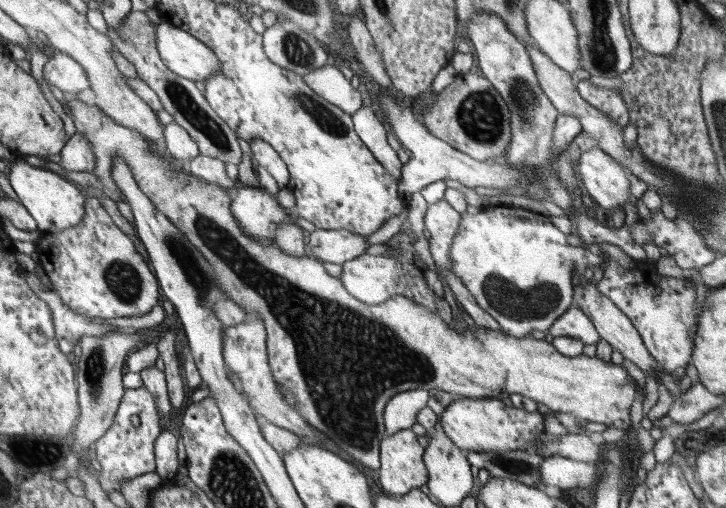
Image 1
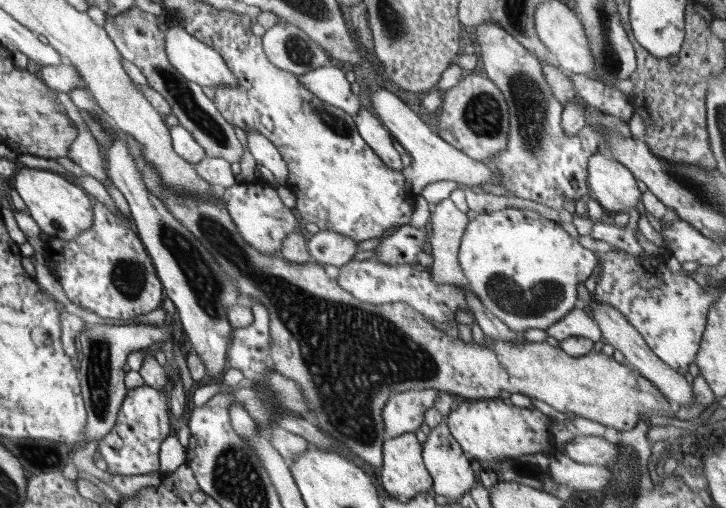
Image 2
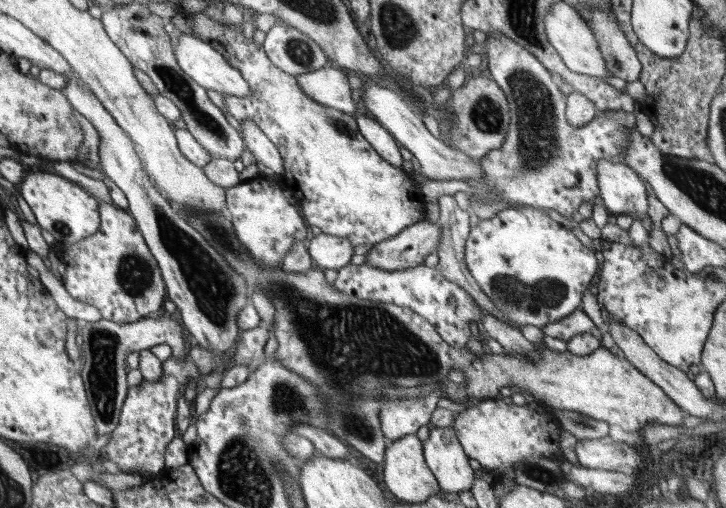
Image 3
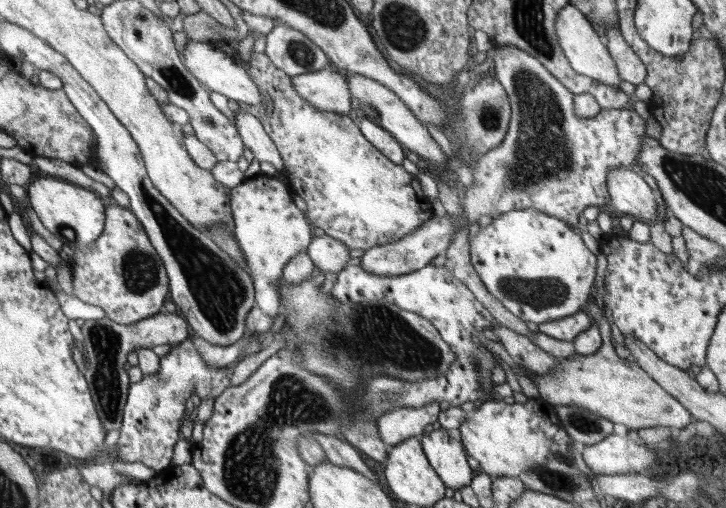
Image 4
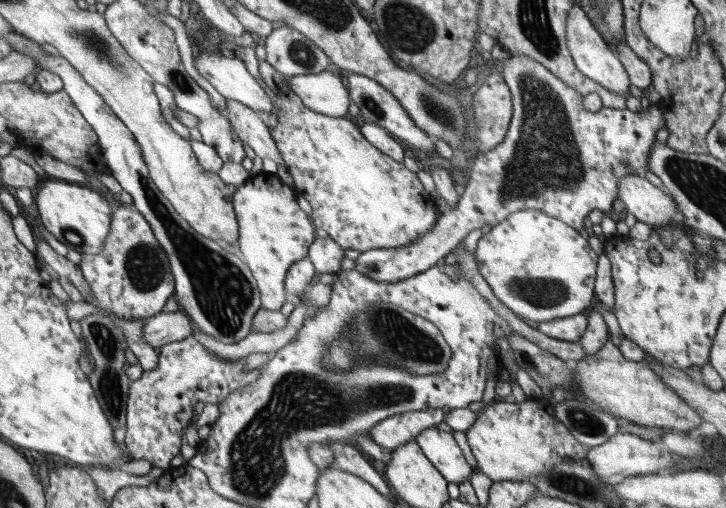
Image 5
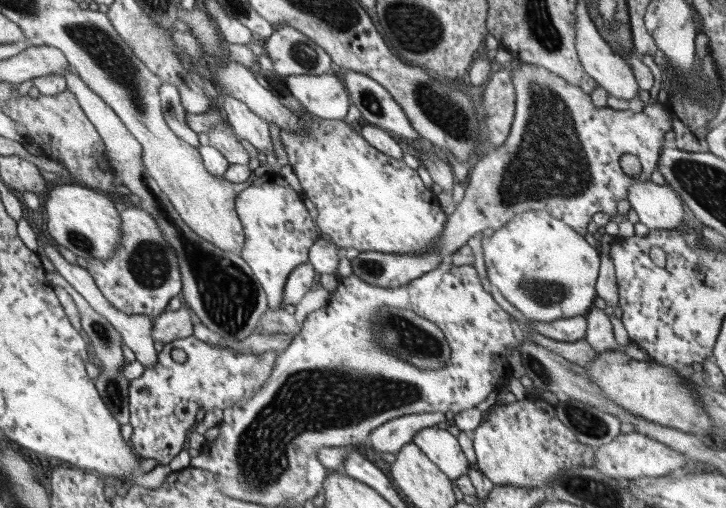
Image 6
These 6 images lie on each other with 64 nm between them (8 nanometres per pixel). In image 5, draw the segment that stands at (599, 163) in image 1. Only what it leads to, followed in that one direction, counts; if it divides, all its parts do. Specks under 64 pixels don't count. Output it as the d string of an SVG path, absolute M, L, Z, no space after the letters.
M627 174L618 181L618 196L637 220L659 228L670 226L679 208L672 195L651 184L645 176Z

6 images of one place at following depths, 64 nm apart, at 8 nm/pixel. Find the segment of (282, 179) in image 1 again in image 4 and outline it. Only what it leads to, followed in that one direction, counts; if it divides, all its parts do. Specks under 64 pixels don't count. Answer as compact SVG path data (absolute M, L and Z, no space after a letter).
M238 111L234 120L237 124L238 132L242 135L242 140L246 143L246 148L250 148L256 160L270 162L277 171L283 171L283 158L276 148L275 142L264 130L260 119L246 111Z

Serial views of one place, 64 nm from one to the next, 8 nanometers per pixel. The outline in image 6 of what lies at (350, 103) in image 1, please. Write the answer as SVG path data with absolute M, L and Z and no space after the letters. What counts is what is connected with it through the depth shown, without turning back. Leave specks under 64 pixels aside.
M334 71L318 76L290 75L279 77L288 93L296 97L311 114L326 120L344 120L350 100L342 82L334 78Z

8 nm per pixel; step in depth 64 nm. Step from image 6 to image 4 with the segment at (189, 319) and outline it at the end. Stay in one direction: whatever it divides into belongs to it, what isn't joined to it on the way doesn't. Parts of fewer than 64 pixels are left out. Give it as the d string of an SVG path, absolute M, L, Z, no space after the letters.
M162 311L152 315L148 319L139 320L130 325L118 324L108 317L100 320L87 320L80 322L82 336L82 352L85 360L82 367L85 379L92 390L92 397L99 407L102 425L107 431L118 430L122 427L122 416L126 405L129 386L131 385L126 376L128 353L136 349L149 348L154 346L179 345L189 338L189 321L180 315L179 312L169 313Z

